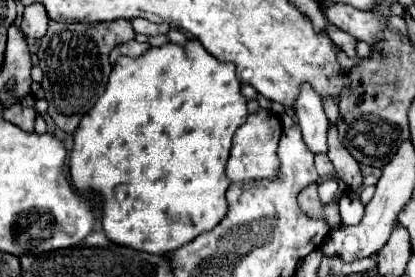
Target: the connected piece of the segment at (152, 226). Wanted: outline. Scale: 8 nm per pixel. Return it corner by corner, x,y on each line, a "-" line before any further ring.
189,39
185,45
175,45
175,43
165,43
163,47
149,47
141,57
119,57
109,83
105,87
105,93
99,97
99,101
93,105
93,109
81,119
77,131
75,131
75,145
71,151
71,179
77,191
93,191
99,193
103,199
103,229
107,237
113,243
147,251
153,255
165,255
167,251
175,251
183,247
185,243
193,241
199,233
211,231
227,213
227,199
225,191
229,187
227,175
225,175
225,165
229,159
231,151
231,139
247,119
247,99
241,95
241,83
235,77
235,65
233,63
221,63
213,55
209,55
203,45
197,39

